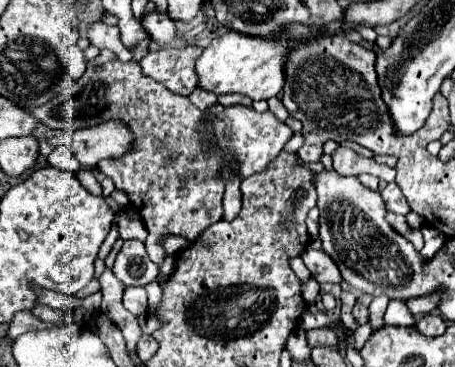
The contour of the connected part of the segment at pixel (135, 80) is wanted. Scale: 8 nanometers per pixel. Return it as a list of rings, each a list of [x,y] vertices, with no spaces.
[[[103,49],[103,59],[89,61],[87,69],[95,69],[95,77],[103,77],[103,119],[123,119],[137,137],[137,147],[121,159],[107,159],[99,169],[113,181],[115,189],[127,193],[131,205],[143,219],[149,237],[145,241],[147,255],[153,263],[161,263],[167,253],[161,245],[163,237],[179,235],[195,239],[205,227],[223,219],[221,155],[213,147],[213,127],[187,97],[175,95],[161,83],[145,77],[137,63],[121,63],[115,53]]]

